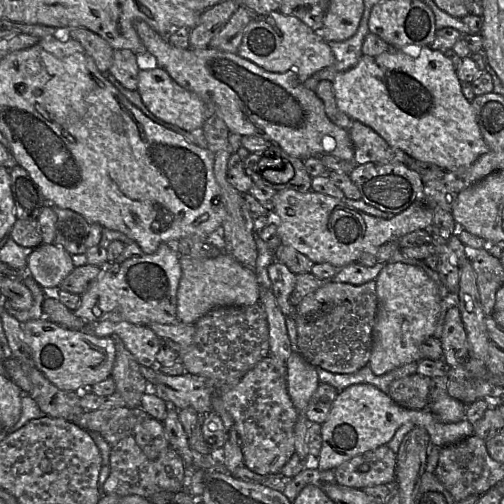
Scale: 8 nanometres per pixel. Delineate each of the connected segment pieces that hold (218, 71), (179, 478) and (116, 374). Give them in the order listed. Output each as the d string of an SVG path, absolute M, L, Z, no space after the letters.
M136 21L134 26L153 64L166 70L175 82L196 94L209 112L225 122L230 133L263 137L301 160L332 155L353 161L354 145L349 131L327 117L324 103L316 91L307 89L293 71L268 72L238 53L210 46L180 49L172 46L145 21Z
M127 436L111 447L110 473L102 486L102 494L139 495L148 499L159 491L178 493L184 486L184 463L171 446L165 448L156 459L149 459L134 436Z
M109 336L114 339L116 349L116 359L112 370L112 377L116 384L116 391L121 394L128 408L139 408L142 397L149 390L149 382L140 371L140 363L134 355L126 348L124 342L118 336Z

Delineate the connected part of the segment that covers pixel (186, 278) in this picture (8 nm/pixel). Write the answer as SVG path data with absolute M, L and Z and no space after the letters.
M227 252L210 259L180 256L180 264L182 276L177 292L177 317L185 324L194 325L216 307L252 306L259 302L260 284L256 272Z

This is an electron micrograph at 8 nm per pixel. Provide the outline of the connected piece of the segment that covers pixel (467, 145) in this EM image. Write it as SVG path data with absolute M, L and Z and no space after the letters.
M424 46L417 57L401 49L390 49L377 56L363 55L353 68L338 73L332 85L337 106L343 113L372 128L389 145L413 159L434 164L445 171L456 171L469 167L488 151L472 103L462 92L452 61L442 51Z

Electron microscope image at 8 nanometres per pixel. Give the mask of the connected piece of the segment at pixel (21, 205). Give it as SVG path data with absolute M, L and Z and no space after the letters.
M15 165L10 169L10 185L17 220L37 219L45 200L28 172Z

